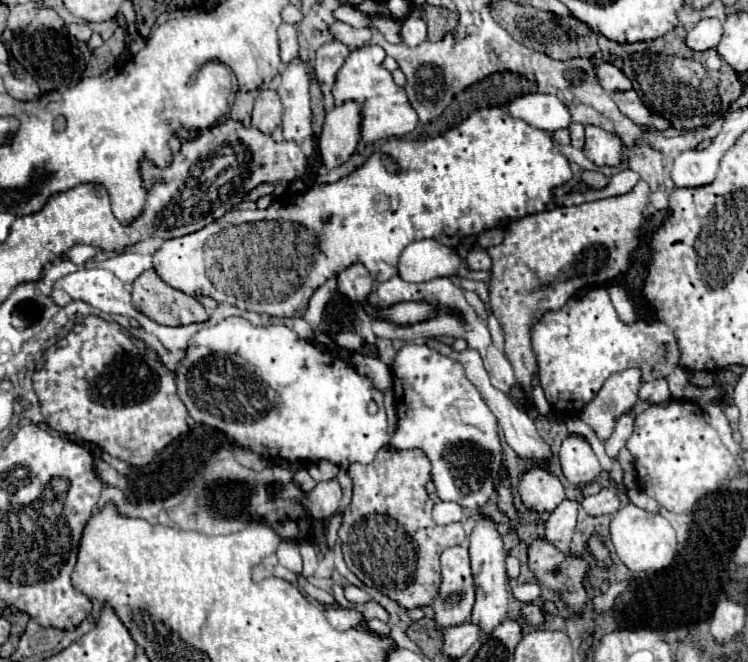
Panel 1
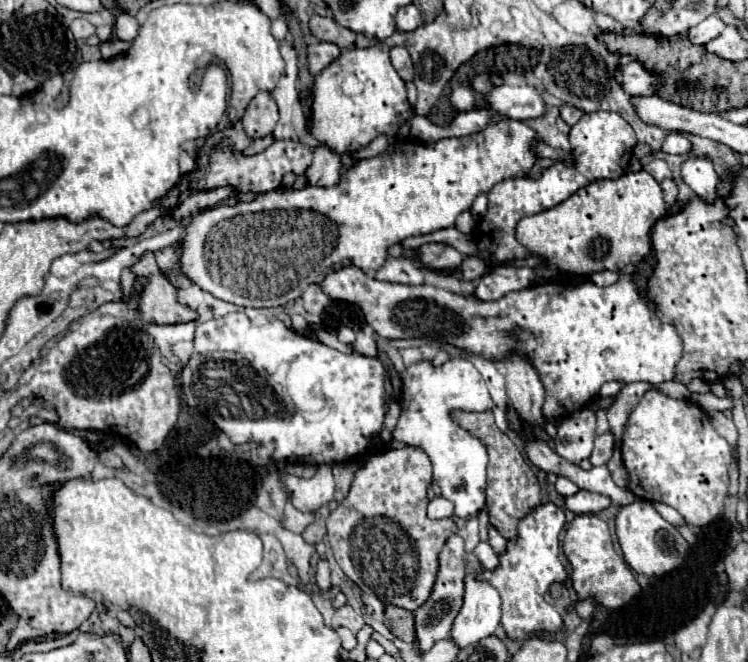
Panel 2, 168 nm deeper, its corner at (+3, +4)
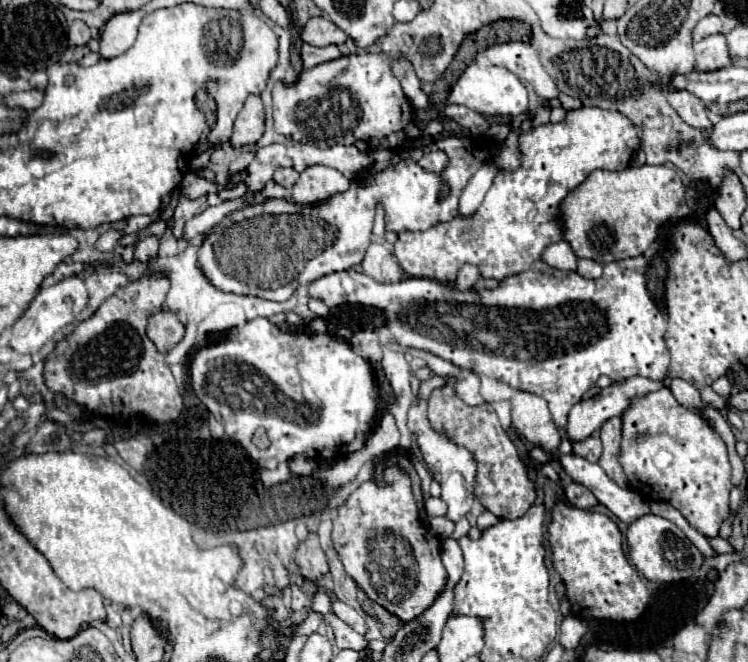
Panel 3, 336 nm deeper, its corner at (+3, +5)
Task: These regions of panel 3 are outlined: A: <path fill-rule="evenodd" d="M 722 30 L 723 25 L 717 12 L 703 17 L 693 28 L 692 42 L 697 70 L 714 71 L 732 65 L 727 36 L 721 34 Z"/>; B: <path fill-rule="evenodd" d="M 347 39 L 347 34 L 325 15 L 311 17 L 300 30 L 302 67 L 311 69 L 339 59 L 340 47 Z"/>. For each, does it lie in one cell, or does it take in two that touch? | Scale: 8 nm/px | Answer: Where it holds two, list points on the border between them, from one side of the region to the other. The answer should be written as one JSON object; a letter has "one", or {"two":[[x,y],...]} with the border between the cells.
{"A":{"two":[[720,34],[709,34],[693,43]]},"B":{"two":[[302,42],[316,46],[334,43],[339,47]]}}

